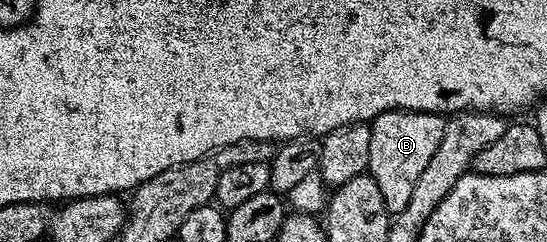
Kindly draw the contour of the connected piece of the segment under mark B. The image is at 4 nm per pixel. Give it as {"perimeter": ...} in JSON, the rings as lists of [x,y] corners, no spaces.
{"perimeter":[[[383,112],[370,121],[370,162],[367,175],[378,182],[382,190],[382,202],[386,202],[389,213],[406,210],[422,170],[434,158],[438,142],[442,142],[445,117],[439,112]]]}

